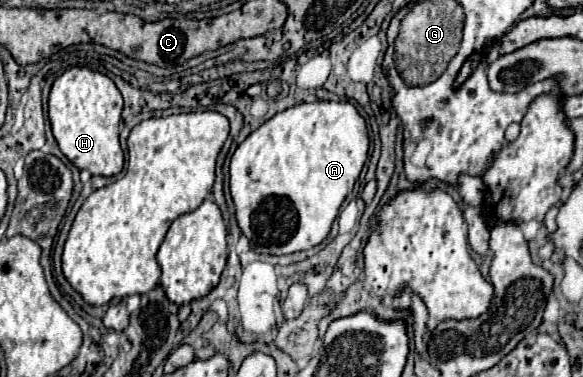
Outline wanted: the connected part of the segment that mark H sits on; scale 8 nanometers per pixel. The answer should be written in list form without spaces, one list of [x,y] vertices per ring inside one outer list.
[[[69,68],[61,74],[49,94],[49,122],[61,152],[79,170],[113,176],[123,170],[123,150],[119,146],[123,96],[113,80],[91,68]]]

